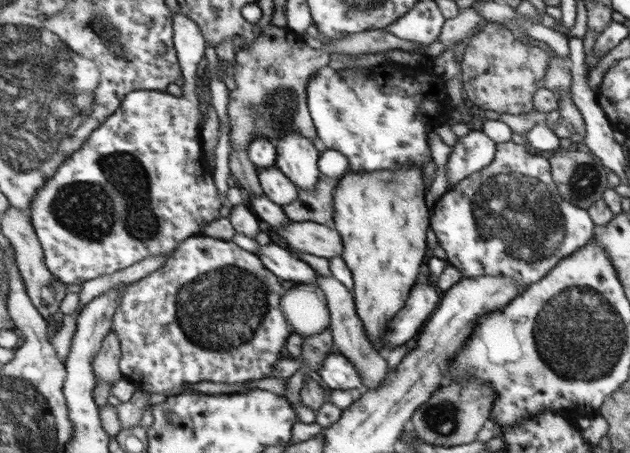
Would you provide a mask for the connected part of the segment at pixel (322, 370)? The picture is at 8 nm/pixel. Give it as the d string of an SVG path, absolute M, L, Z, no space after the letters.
M329 352L325 361L319 365L318 374L327 388L333 389L362 389L362 378L356 371L355 365L343 354Z

